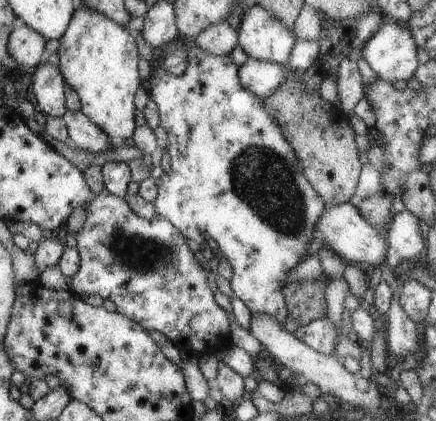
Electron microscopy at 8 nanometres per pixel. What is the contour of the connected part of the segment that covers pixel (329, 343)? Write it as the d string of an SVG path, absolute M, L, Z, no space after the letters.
M324 317L300 326L293 331L293 334L312 349L323 354L332 354L340 331L340 326L337 328L327 317Z

